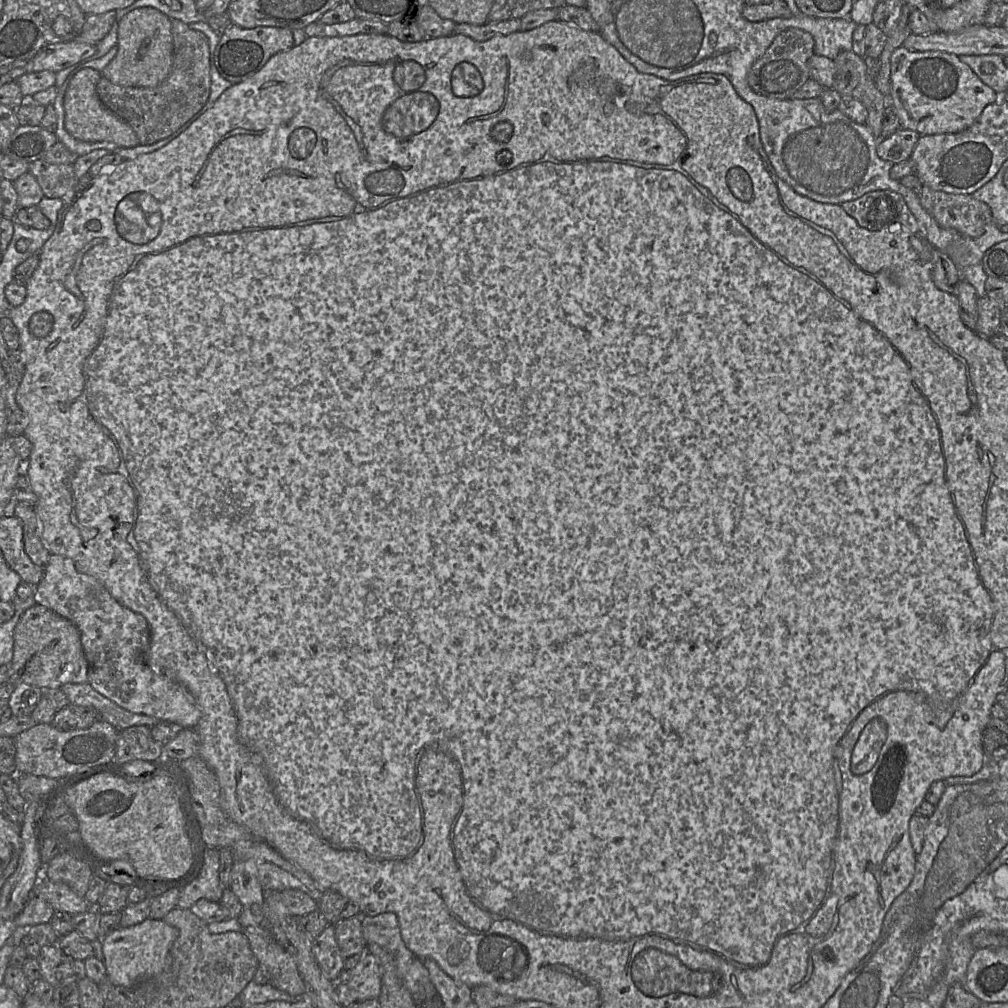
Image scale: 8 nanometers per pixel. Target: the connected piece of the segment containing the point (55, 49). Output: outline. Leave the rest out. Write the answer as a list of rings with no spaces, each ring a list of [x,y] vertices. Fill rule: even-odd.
[[[77,39],[47,44],[34,56],[30,71],[49,70],[57,73],[92,56],[95,52],[96,44],[84,43]]]

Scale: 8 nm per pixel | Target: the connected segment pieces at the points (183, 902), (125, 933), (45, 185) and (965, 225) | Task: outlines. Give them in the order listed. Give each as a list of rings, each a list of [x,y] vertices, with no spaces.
[[[204,849],[201,869],[197,877],[181,889],[178,907],[190,909],[199,899],[220,901],[224,888],[219,881],[219,860],[219,849]]]
[[[148,917],[143,922],[117,929],[101,938],[104,964],[108,979],[126,988],[161,973],[166,964],[167,954],[178,936],[178,929],[168,925],[163,919]]]
[[[43,159],[29,165],[30,172],[47,198],[66,198],[80,182],[73,164],[50,164]]]
[[[923,185],[920,203],[940,226],[971,238],[981,236],[992,219],[990,207],[972,194],[948,193]]]

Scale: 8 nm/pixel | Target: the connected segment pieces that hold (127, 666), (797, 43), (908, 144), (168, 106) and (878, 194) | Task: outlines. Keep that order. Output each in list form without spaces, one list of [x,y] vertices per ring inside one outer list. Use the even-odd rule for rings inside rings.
[[[51,554],[41,581],[34,587],[35,603],[71,621],[79,630],[83,651],[88,662],[88,682],[100,694],[122,708],[159,720],[177,723],[184,729],[195,728],[201,711],[190,691],[178,680],[156,672],[147,660],[150,629],[146,619],[116,600],[94,577],[77,570],[74,562],[65,556]]]
[[[790,28],[776,36],[770,47],[751,67],[747,81],[756,93],[776,99],[789,99],[809,79],[809,60],[814,53],[813,36],[801,29]]]
[[[899,129],[888,138],[879,139],[877,154],[894,164],[910,158],[921,135],[914,130]]]
[[[171,19],[173,61],[169,76],[156,87],[128,87],[101,77],[97,93],[103,104],[135,131],[141,145],[169,137],[206,104],[211,89],[209,41],[204,33]]]
[[[873,190],[855,200],[846,201],[840,205],[860,226],[869,230],[876,231],[896,222],[902,225],[901,228],[905,228],[913,234],[919,234],[919,226],[915,216],[908,208],[904,198],[894,191]]]

